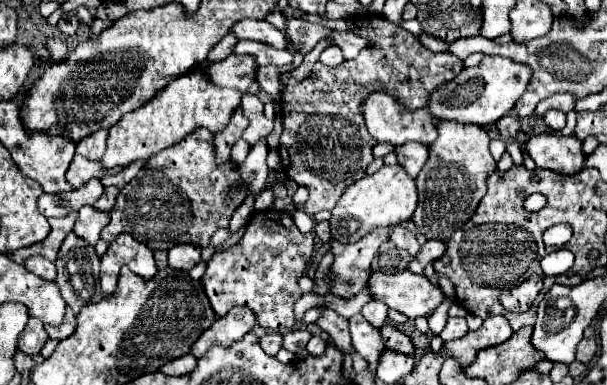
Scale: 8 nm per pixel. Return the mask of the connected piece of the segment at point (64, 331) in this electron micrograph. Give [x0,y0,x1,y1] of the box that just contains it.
[45,307,77,341]

